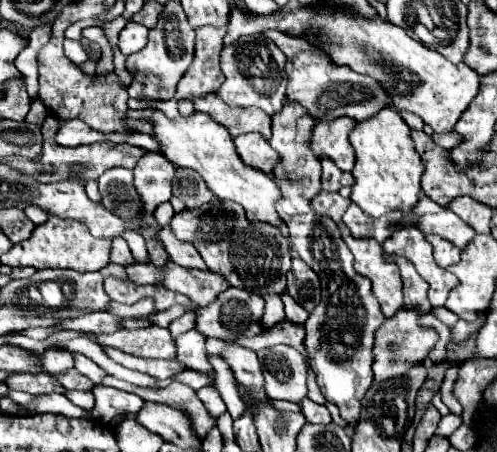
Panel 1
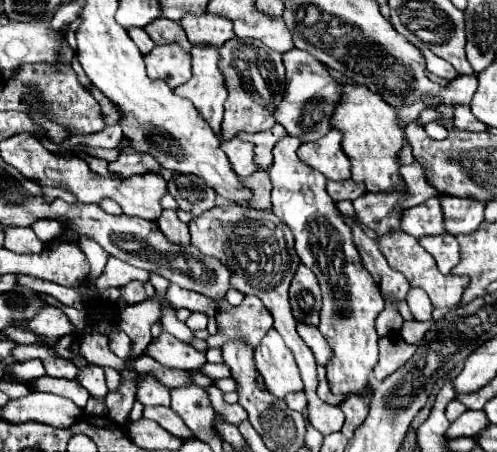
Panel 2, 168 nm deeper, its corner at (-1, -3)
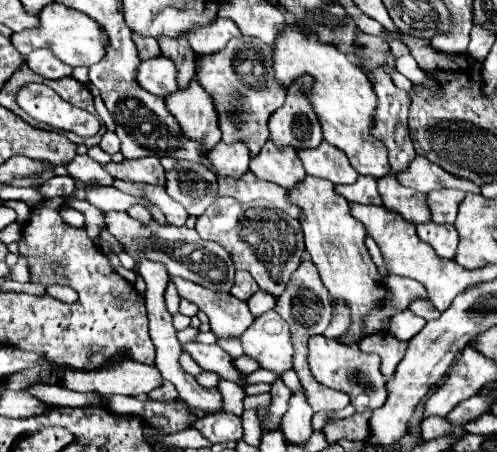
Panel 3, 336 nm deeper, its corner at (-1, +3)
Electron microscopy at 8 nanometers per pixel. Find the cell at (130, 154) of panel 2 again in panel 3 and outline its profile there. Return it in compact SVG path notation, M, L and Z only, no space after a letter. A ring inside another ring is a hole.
M143 157L135 161L123 163L107 163L105 169L113 179L135 181L135 183L149 183L149 185L165 185L165 171L157 157Z

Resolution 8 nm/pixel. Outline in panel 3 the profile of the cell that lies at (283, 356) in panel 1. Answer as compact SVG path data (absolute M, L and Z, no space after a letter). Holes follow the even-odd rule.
M273 309L255 317L253 325L243 333L241 345L245 355L259 361L263 369L281 375L291 369L293 345L287 323Z

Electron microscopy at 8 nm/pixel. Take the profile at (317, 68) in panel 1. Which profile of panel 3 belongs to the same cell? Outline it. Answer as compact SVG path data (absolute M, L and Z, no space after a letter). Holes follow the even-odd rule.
M301 77L291 85L285 105L277 109L269 119L269 133L275 147L293 147L293 149L313 149L321 137L321 125L311 109L311 103L301 93L303 87L311 85L311 77Z

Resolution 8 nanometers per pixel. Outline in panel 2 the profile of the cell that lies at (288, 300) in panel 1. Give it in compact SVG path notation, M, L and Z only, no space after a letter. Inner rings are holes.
M297 321L297 333L301 335L301 339L309 345L309 349L313 351L317 363L325 365L327 359L331 357L331 349L327 347L327 341L323 339L323 335L317 331L317 327L313 325L307 325L307 323L301 323Z

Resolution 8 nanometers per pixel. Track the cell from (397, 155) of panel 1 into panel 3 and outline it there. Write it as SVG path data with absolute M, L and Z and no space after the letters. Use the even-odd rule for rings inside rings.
M287 25L283 33L275 37L271 65L275 79L283 89L289 89L289 85L303 75L315 79L311 89L305 91L305 97L315 109L323 139L341 149L361 175L379 179L391 171L385 145L371 137L371 117L375 113L377 97L371 89L369 77L353 59L349 59L345 53L339 53L335 47L321 43L315 33L303 33L303 29L299 29L297 25Z

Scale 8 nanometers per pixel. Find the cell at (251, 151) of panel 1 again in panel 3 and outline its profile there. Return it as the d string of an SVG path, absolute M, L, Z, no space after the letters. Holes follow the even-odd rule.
M219 141L215 145L215 149L211 149L207 159L209 159L211 167L215 169L217 177L239 179L249 169L251 155L247 153L247 147L241 141L233 143L233 145Z

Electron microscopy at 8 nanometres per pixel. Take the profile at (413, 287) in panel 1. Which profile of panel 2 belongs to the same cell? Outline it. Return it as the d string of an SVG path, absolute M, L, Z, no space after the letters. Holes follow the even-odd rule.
M411 287L409 293L407 293L407 297L405 297L405 301L407 301L407 305L409 305L415 321L431 321L433 307L431 307L429 295L423 289Z

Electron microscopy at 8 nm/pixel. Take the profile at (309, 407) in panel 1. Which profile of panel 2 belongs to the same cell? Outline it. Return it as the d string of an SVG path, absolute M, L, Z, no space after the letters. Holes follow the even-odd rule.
M245 213L243 217L239 217L239 221L233 219L193 219L189 221L189 233L191 233L191 243L203 253L203 255L211 255L215 259L219 259L227 269L233 271L233 275L243 275L243 277L231 277L231 287L241 291L243 295L255 295L263 301L263 305L271 311L275 323L273 327L279 331L279 335L283 337L283 341L289 345L289 349L293 351L297 365L301 369L301 377L305 383L305 395L307 395L307 409L309 409L309 423L321 433L321 435L329 435L335 431L341 431L343 425L343 413L337 407L329 407L327 403L323 403L317 393L317 371L315 371L315 357L311 355L311 349L299 339L297 331L295 331L295 317L291 313L291 305L289 305L289 283L297 271L299 265L299 257L295 253L293 247L293 233L291 229L281 223L277 217L267 217L265 213L259 217L255 217L257 213Z

